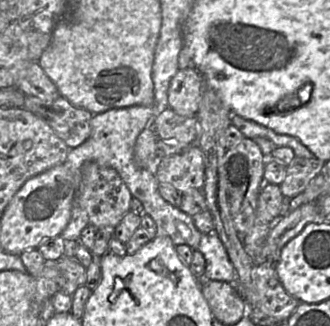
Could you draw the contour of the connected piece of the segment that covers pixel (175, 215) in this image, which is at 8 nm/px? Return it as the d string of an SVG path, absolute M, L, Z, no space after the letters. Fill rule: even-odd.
M141 105L114 108L103 113L93 114L90 121L91 134L89 138L80 146L70 149L63 164L70 170L75 188L71 218L66 228L60 234L67 243L79 241L82 230L90 224L87 213L79 204L79 186L83 165L86 162L96 162L102 166L113 168L118 172L131 195L141 202L145 213L156 223L157 236L170 237L175 246L184 244L193 250L198 249L202 233L196 228L191 216L165 201L160 195L158 191L159 183L155 176L156 165L155 170L144 169L135 161L134 147L137 137L146 126L151 125L156 116L157 109L155 106Z

